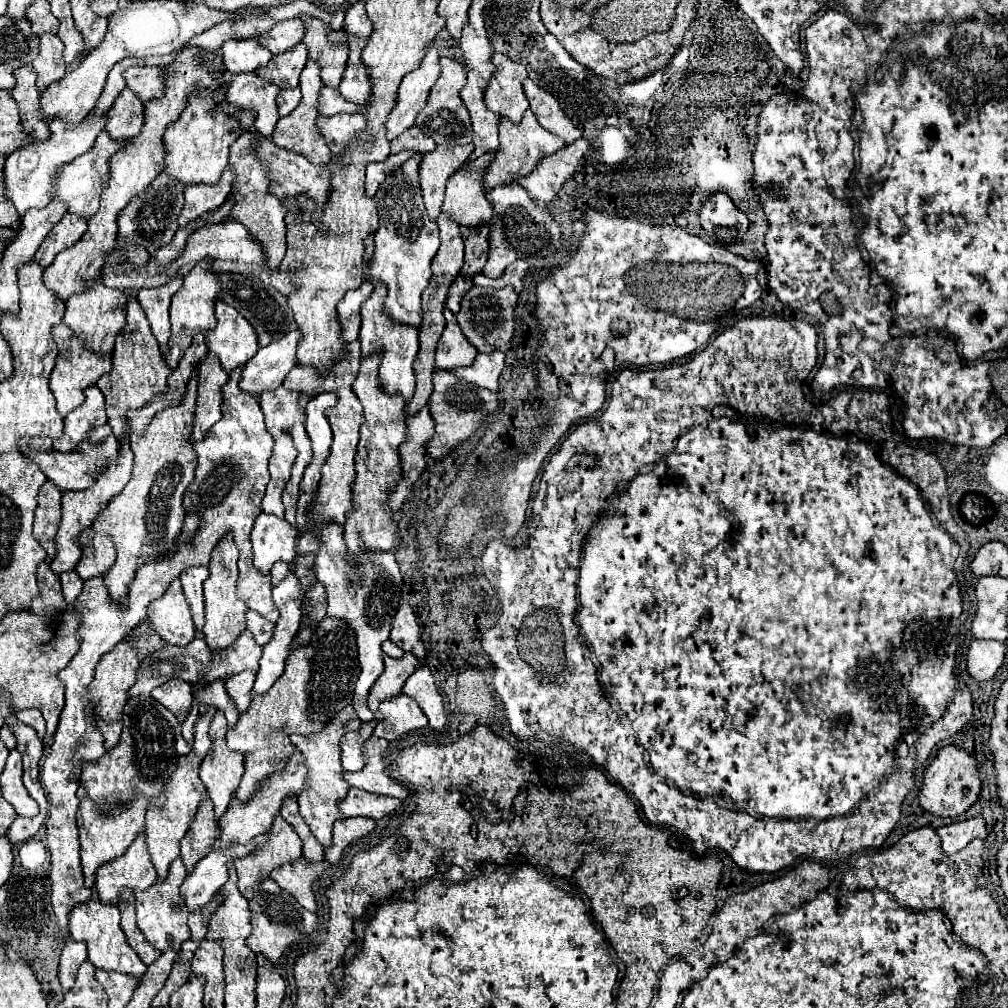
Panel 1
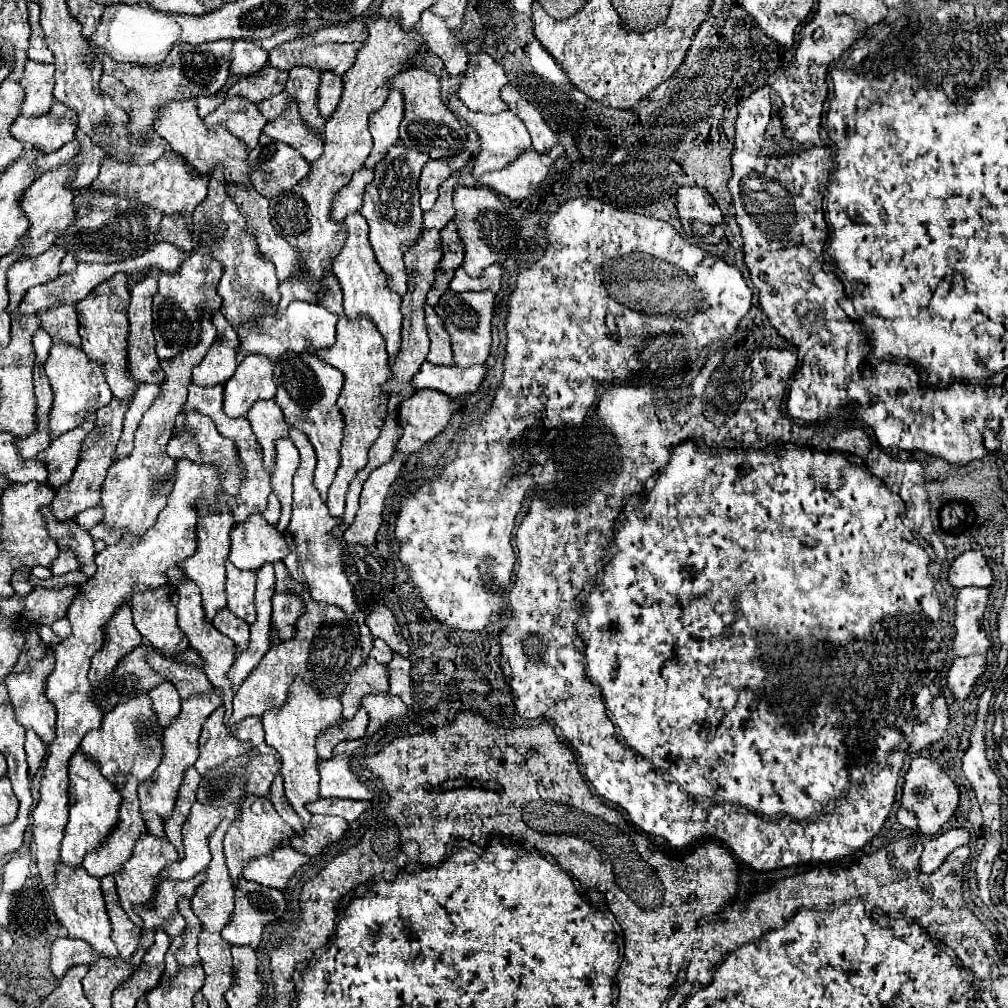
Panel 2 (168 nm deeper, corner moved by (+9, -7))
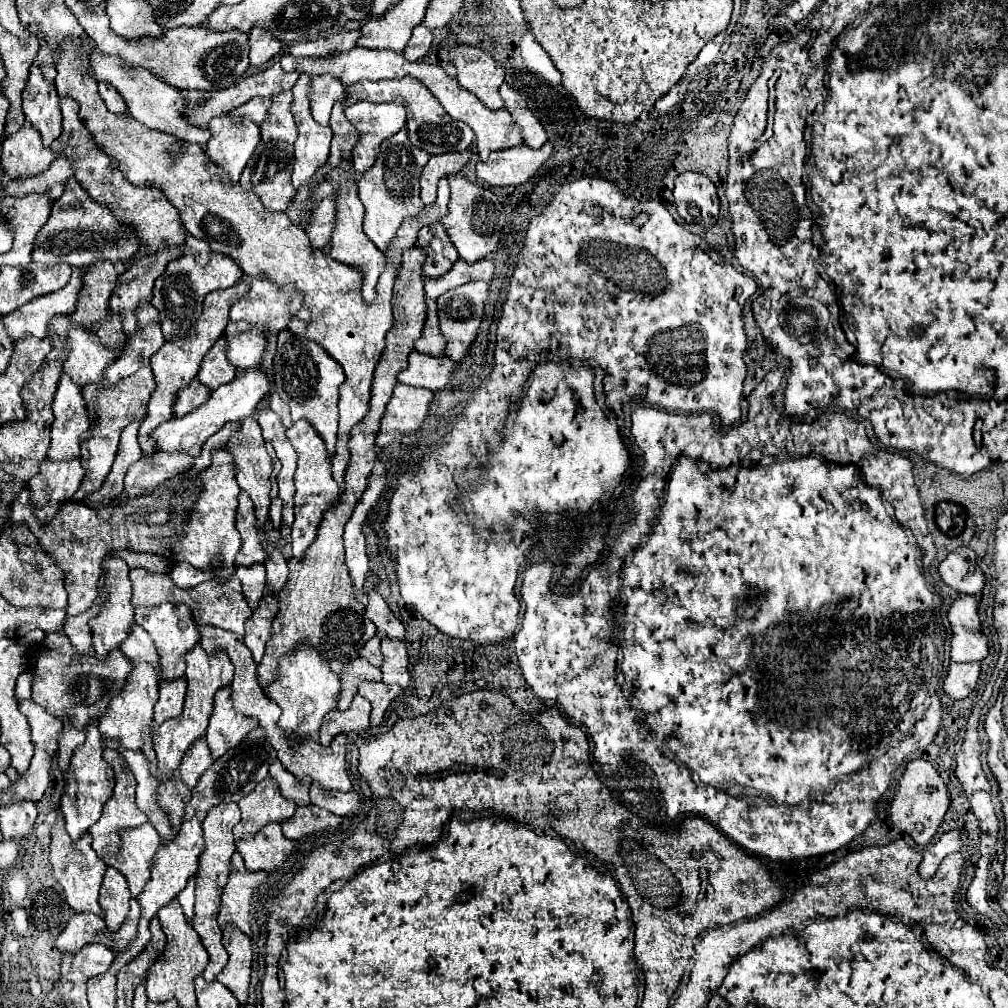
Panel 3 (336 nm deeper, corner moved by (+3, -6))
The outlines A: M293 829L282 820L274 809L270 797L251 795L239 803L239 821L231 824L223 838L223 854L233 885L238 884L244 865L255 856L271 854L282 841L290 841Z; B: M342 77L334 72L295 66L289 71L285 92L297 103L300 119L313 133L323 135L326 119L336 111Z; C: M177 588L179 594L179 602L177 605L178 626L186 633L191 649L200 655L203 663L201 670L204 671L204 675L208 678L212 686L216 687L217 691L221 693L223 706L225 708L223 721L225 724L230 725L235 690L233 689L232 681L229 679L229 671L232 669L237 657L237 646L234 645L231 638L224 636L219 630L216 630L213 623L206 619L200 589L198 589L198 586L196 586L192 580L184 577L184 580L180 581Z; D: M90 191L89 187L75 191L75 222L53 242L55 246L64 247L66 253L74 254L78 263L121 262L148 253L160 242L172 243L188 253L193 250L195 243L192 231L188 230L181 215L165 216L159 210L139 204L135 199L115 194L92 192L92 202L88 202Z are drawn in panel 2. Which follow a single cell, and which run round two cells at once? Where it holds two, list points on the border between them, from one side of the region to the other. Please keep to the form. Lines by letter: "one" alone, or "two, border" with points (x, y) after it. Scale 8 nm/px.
A: one
B: two, border (322, 71), (319, 74), (319, 83), (317, 85), (316, 106), (319, 113), (325, 119)
C: one
D: two, border (163, 215), (155, 234), (156, 243)

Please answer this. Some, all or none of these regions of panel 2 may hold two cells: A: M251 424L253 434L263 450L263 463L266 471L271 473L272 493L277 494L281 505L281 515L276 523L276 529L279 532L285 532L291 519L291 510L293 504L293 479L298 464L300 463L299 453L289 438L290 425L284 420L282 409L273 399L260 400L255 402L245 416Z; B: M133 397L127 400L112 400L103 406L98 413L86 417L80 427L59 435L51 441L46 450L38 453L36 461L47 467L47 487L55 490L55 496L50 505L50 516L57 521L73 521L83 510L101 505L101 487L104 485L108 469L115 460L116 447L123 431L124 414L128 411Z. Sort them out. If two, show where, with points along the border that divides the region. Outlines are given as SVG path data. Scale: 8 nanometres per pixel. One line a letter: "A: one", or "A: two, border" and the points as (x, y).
A: two, border (288, 437), (280, 437), (274, 443), (275, 457), (274, 465), (270, 469), (271, 473)
B: two, border (94, 414), (94, 427), (82, 441), (78, 461), (71, 477), (55, 490)

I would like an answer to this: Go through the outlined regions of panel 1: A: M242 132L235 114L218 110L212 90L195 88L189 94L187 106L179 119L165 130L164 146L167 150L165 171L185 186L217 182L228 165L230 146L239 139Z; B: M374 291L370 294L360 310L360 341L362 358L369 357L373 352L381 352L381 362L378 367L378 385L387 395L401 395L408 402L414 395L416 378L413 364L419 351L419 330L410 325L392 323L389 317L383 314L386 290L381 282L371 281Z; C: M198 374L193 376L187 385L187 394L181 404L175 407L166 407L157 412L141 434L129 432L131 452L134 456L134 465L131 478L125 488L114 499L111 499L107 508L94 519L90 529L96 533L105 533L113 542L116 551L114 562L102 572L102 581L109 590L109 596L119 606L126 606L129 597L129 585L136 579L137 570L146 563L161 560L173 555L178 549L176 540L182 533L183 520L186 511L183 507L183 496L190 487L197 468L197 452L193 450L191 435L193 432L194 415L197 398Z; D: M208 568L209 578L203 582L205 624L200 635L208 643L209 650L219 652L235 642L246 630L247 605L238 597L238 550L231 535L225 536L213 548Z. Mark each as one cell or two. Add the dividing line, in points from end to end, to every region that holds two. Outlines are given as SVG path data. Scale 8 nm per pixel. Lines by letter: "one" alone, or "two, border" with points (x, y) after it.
A: one
B: one
C: one
D: one

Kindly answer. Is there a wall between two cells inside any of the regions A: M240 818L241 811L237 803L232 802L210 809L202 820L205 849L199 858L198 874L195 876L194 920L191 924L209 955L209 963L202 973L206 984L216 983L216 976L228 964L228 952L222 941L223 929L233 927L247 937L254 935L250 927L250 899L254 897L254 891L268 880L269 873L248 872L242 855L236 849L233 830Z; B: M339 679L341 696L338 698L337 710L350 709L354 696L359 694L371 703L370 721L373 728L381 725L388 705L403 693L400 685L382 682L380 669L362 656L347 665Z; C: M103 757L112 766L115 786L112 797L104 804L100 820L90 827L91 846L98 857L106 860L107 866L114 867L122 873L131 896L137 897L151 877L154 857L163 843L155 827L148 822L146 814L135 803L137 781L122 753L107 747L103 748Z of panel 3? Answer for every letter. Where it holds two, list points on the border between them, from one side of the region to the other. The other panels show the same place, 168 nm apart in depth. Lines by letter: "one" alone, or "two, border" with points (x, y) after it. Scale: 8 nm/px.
A: two, border (236, 849), (231, 855), (229, 875), (222, 890), (218, 908), (217, 923), (222, 929)
B: two, border (381, 682), (364, 681), (357, 688), (358, 693)
C: two, border (147, 822), (136, 827), (127, 828), (120, 835), (120, 850), (106, 860)

